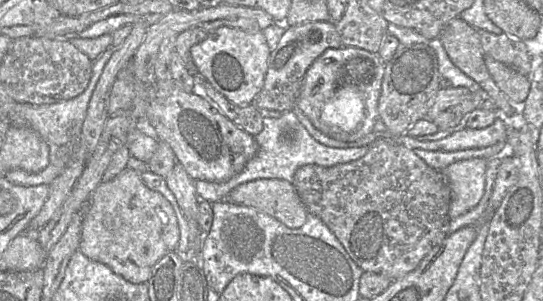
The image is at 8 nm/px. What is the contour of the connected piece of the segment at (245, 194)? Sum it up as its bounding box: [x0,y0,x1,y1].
[227,179,308,229]

